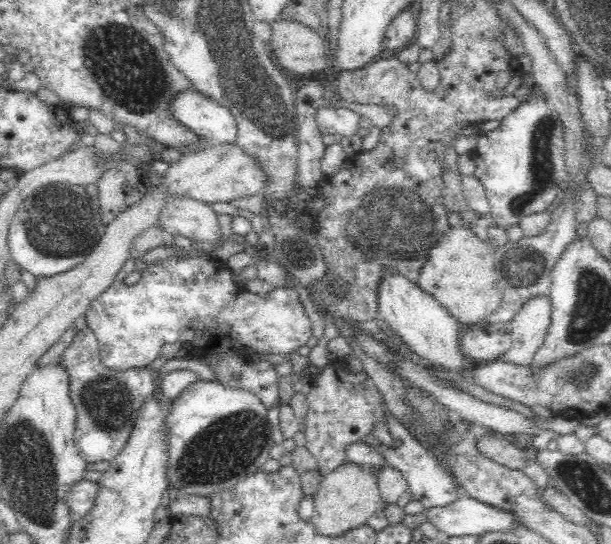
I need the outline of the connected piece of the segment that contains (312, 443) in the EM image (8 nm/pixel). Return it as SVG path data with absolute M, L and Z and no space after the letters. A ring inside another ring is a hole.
M344 363L327 364L324 371L312 380L312 386L306 395L308 411L304 431L306 448L318 464L322 477L336 471L344 463L344 445L358 441L371 433L373 423L383 420L384 403L379 389L365 372L355 374Z

